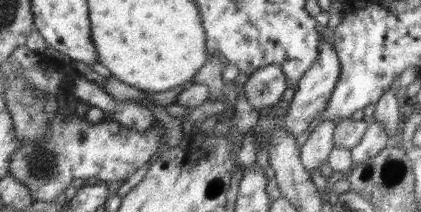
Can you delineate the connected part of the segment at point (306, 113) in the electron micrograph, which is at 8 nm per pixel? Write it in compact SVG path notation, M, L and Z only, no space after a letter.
M320 35L317 61L313 62L311 69L299 79L292 102L289 103L286 113L280 118L282 124L286 126L288 132L293 136L297 137L308 130L309 123L319 114L319 112L326 109L336 82L339 80L340 68L341 63L339 63L339 57L337 57L334 45L331 45L329 41L325 41Z

